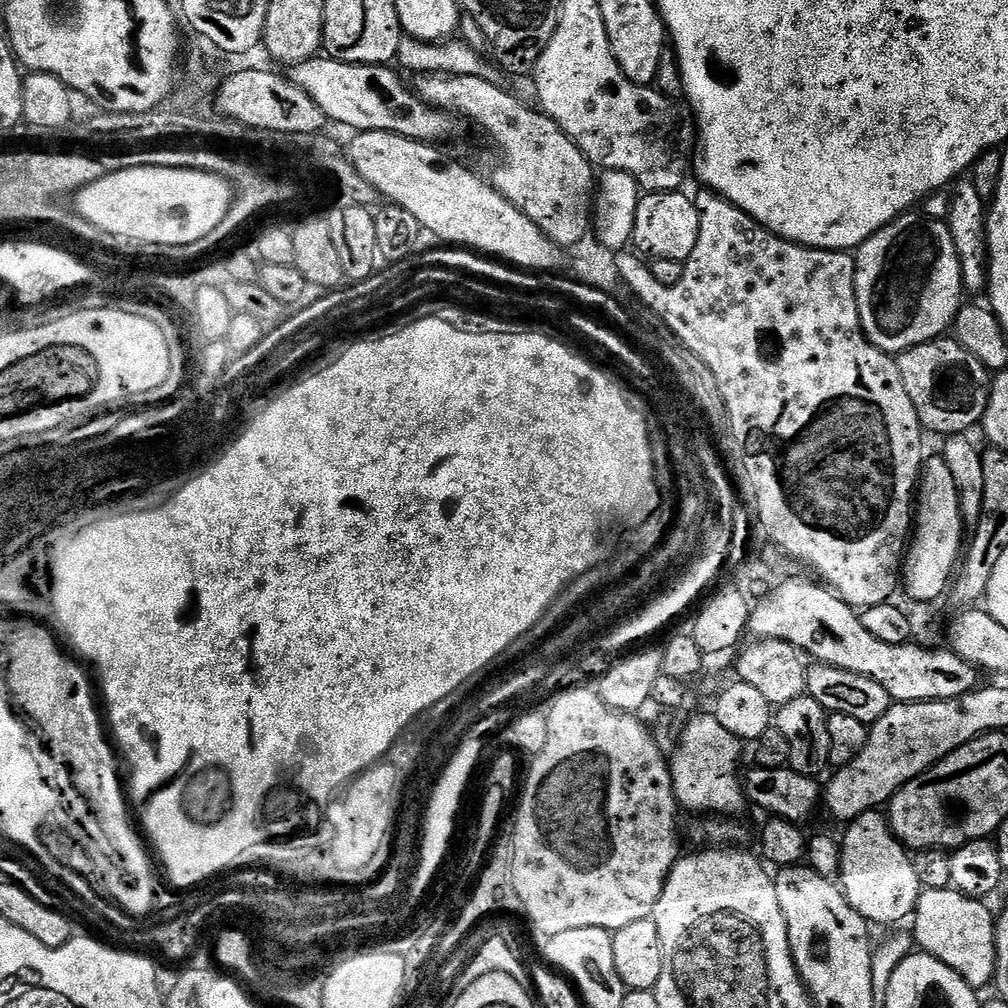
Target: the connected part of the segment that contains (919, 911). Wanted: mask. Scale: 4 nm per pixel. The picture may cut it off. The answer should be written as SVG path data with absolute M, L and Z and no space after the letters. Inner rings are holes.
M951 886L921 891L911 917L911 935L919 951L938 958L970 987L983 990L996 979L996 916L983 900L975 900Z

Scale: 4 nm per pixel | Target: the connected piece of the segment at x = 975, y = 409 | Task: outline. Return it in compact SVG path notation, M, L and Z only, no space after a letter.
M955 338L931 340L908 348L895 357L895 362L898 374L902 374L902 386L906 386L910 402L914 402L921 429L947 438L971 433L971 428L983 421L990 373Z

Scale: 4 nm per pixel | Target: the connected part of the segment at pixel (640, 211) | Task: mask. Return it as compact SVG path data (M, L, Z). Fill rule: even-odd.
M683 191L649 192L641 195L637 202L637 214L631 243L641 257L657 260L658 258L674 258L686 261L696 251L696 243L700 235L700 215L696 209L696 201L691 195L683 196Z

